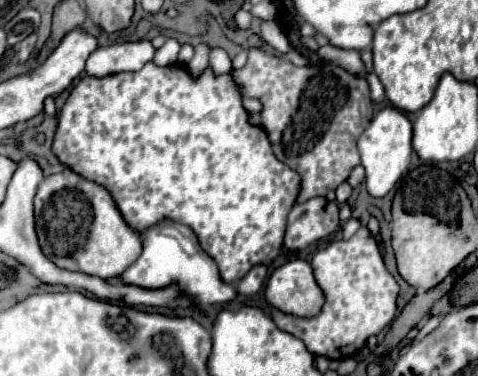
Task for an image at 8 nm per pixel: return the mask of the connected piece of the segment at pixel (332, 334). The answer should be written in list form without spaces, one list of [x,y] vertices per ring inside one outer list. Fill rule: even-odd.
[[[360,227],[348,241],[340,239],[340,241],[328,243],[326,249],[320,249],[312,257],[310,265],[312,265],[312,271],[314,271],[314,279],[316,279],[318,287],[322,289],[322,293],[324,293],[324,307],[320,309],[320,313],[316,317],[294,317],[294,315],[282,313],[278,309],[272,309],[270,317],[278,325],[278,329],[282,329],[286,333],[292,333],[294,337],[302,339],[310,353],[324,355],[328,359],[348,359],[348,357],[352,357],[366,343],[366,339],[370,335],[378,335],[396,317],[398,283],[386,271],[382,253],[378,249],[378,243],[370,235],[368,227]]]

